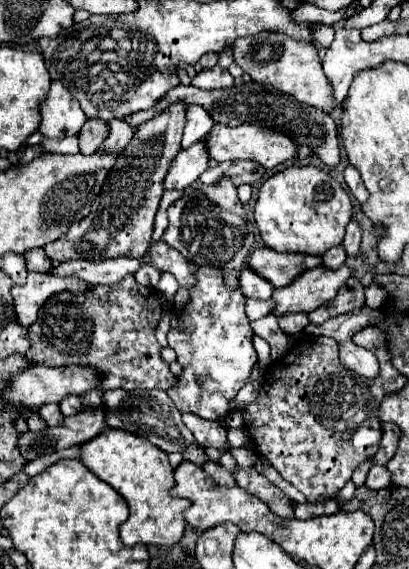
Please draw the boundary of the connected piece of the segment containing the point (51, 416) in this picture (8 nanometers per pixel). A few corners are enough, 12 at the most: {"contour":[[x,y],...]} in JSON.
{"contour":[[58,403],[40,407],[40,415],[48,425],[60,425],[64,415]]}

